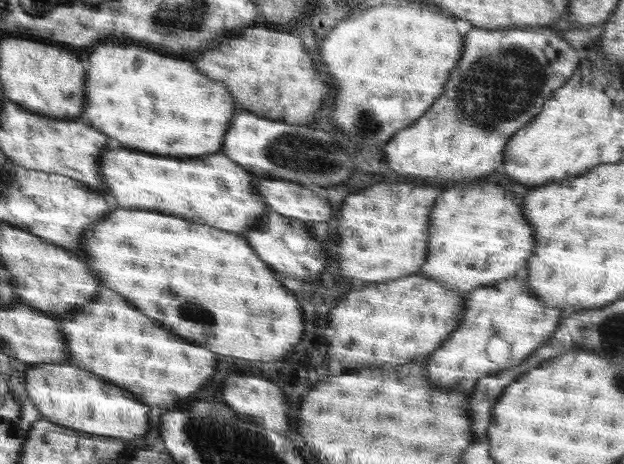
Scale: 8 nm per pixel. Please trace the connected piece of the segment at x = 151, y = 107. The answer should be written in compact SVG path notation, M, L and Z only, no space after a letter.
M99 44L91 56L89 56L89 72L85 82L85 104L84 112L80 119L87 124L96 127L103 134L107 134L111 141L117 146L129 146L141 152L157 152L157 154L165 154L165 156L201 156L201 154L213 154L219 152L221 145L224 144L225 133L228 132L228 126L231 125L232 118L235 114L233 110L233 98L231 92L224 82L217 82L197 70L191 62L187 60L179 60L179 58L169 58L157 52L151 52L147 48L139 48L139 46L123 46L123 44Z

